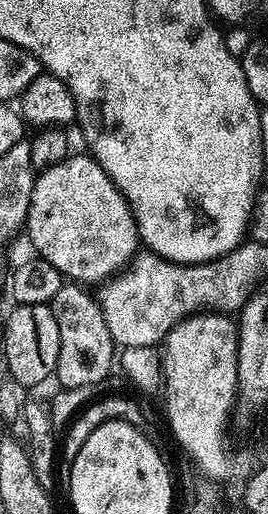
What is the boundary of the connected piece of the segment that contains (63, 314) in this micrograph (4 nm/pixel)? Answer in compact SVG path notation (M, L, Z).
M63 284L63 286L60 288L60 292L56 292L54 299L48 303L51 312L53 312L56 316L56 328L60 328L60 360L58 361L58 369L56 371L56 382L59 382L57 385L62 388L79 388L80 385L96 385L101 387L105 378L109 376L110 369L112 369L113 366L115 369L116 366L116 347L114 345L114 341L112 340L112 336L108 332L108 324L104 324L104 312L98 306L97 297L95 297L91 291L89 294L89 292L86 290L89 289L83 288L78 284Z

